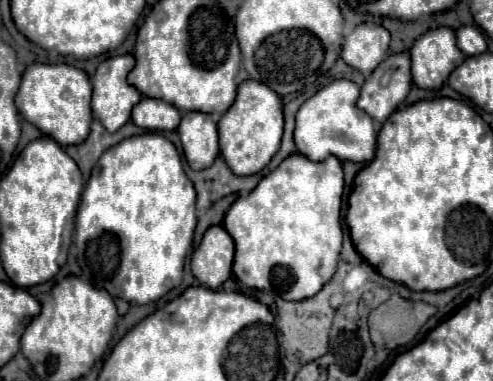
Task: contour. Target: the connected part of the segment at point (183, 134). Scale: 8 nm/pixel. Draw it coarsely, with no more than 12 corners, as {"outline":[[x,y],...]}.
{"outline":[[185,112],[177,128],[193,170],[219,156],[217,124],[203,112]]}

